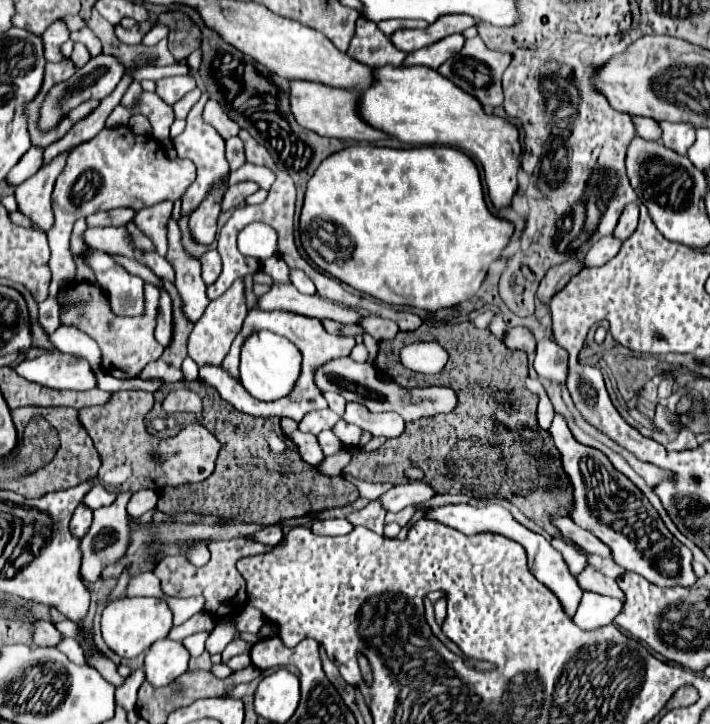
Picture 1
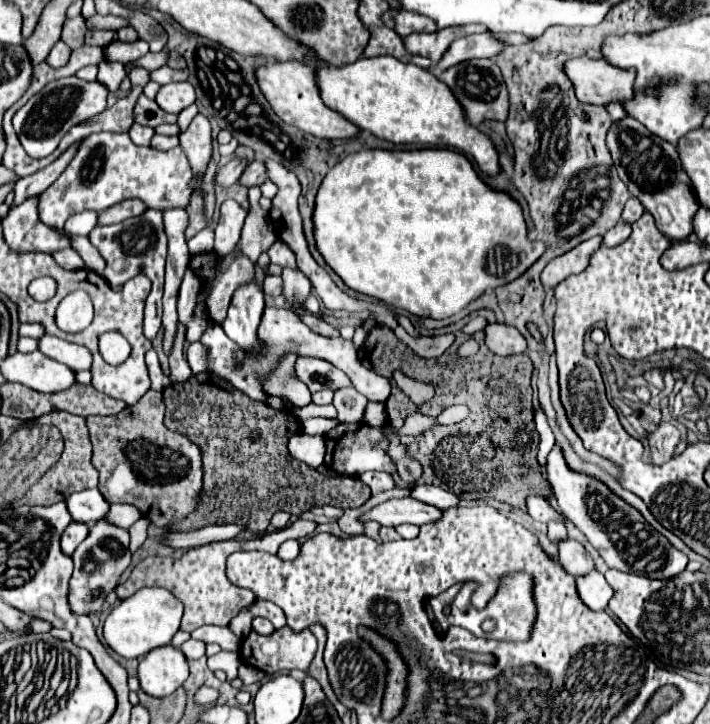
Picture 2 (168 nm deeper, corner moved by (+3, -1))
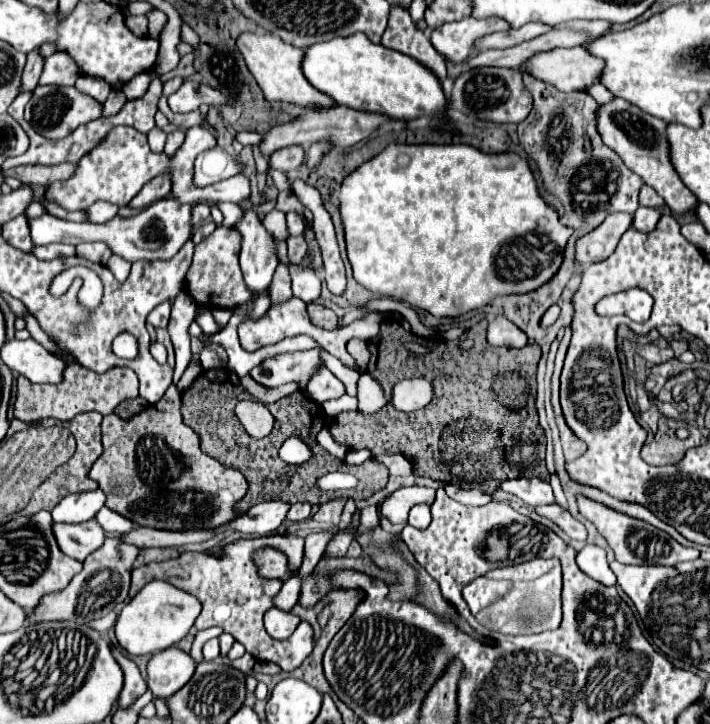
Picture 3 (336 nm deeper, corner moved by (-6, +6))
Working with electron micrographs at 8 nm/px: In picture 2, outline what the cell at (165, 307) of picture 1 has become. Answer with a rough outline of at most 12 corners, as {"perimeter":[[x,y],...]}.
{"perimeter":[[147,209],[95,227],[89,241],[107,261],[103,279],[122,286],[151,279],[143,329],[161,329],[167,237]]}

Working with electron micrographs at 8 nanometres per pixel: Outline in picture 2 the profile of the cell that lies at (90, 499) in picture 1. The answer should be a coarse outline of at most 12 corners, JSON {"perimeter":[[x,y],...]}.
{"perimeter":[[99,489],[67,497],[73,521],[95,523],[107,515],[109,503]]}

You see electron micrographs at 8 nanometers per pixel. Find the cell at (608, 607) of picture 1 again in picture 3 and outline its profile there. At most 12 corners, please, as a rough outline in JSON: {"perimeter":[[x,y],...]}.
{"perimeter":[[586,544],[576,564],[604,586],[616,584],[606,550]]}

